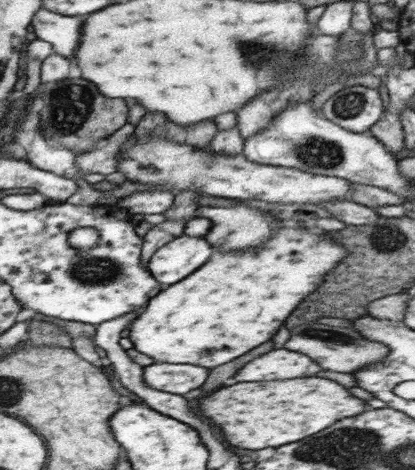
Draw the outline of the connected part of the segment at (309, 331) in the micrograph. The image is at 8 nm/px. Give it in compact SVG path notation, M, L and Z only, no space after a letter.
M318 326L318 328L294 328L290 340L286 342L288 350L294 352L302 352L306 356L310 356L312 360L316 360L322 368L332 370L332 372L356 372L368 364L386 360L389 348L381 342L372 342L366 340L365 337L356 330L350 328L338 328L332 326Z

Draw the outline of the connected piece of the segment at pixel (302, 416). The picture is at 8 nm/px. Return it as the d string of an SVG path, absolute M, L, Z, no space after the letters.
M296 378L234 384L204 398L198 404L198 410L222 430L224 440L232 446L262 450L266 446L278 448L312 436L326 426L332 426L336 420L364 412L366 404L364 400L352 396L344 386L328 378Z

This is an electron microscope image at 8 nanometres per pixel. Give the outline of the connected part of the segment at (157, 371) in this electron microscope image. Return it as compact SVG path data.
M150 364L144 368L144 382L154 390L186 394L200 388L208 378L208 370L190 364Z

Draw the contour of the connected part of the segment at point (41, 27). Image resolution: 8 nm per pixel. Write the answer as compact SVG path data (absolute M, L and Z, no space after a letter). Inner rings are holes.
M40 8L40 12L36 12L32 20L32 26L38 39L46 40L54 46L56 54L72 60L74 50L78 46L82 22L82 16L62 16L46 8Z

